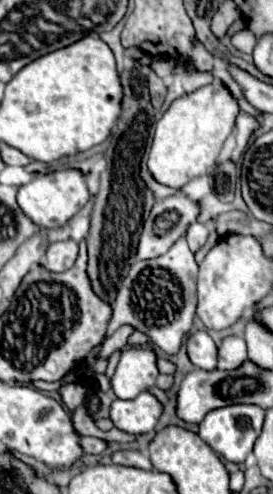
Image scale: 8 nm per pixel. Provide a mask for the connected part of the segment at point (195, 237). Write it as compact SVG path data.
M192 222L192 224L188 226L186 238L188 238L190 250L192 250L192 252L198 252L198 250L204 246L206 238L208 238L208 228L206 228L204 224L200 224L200 222Z

